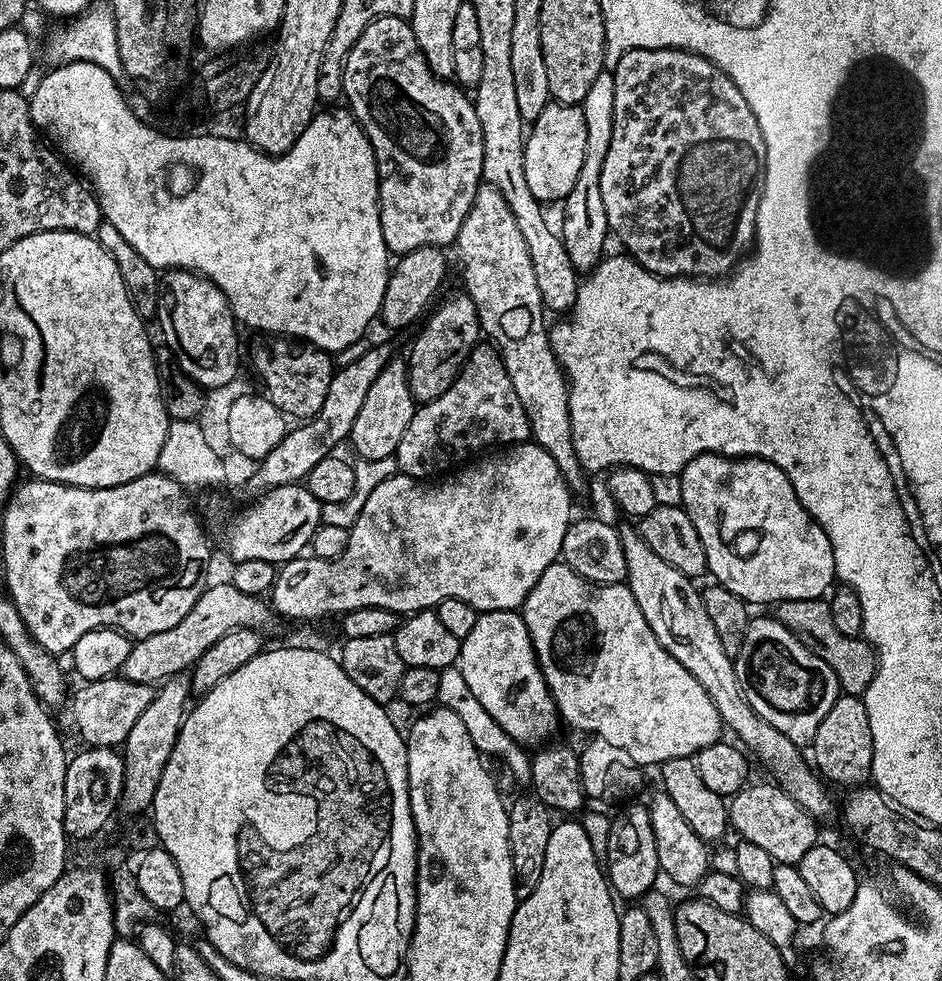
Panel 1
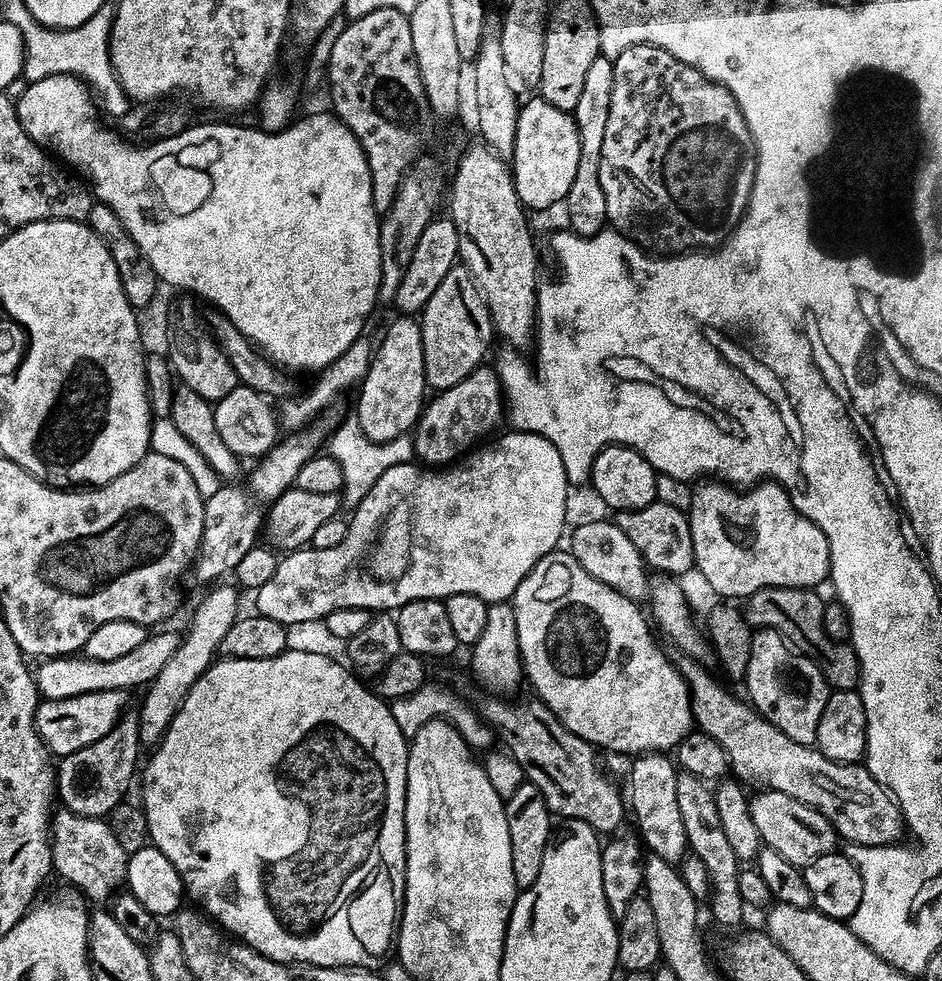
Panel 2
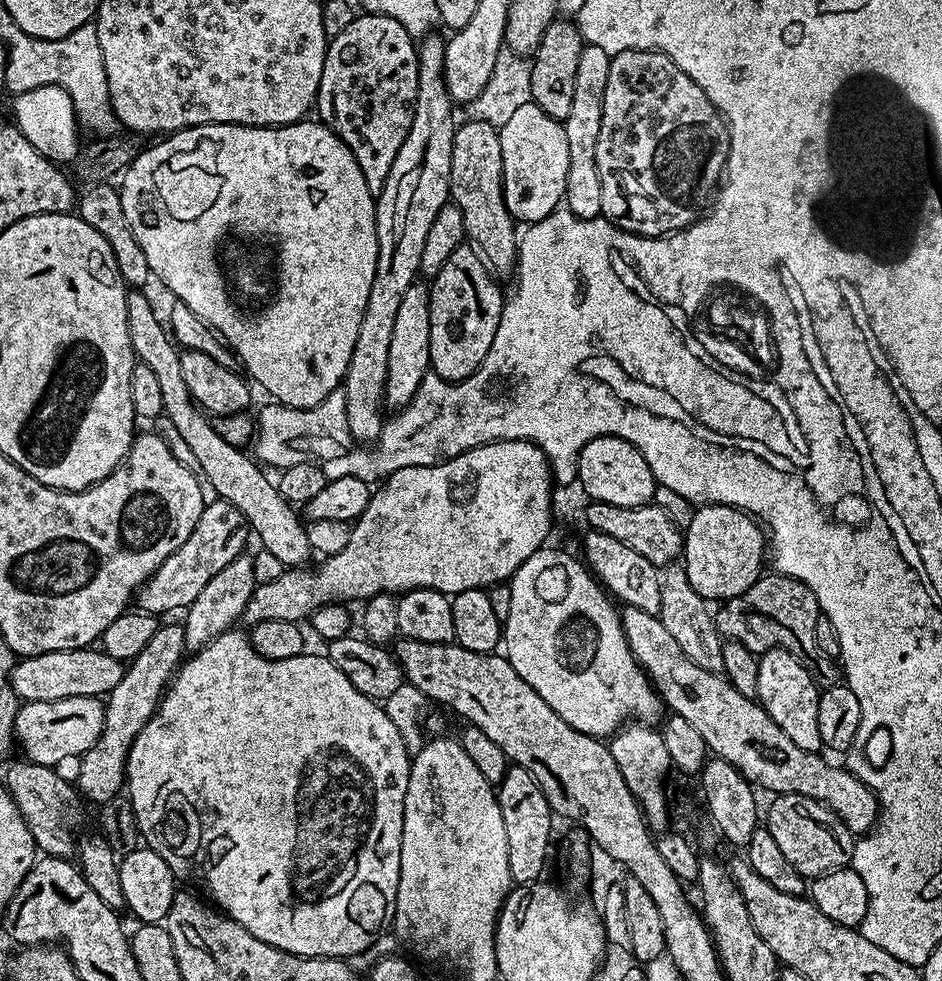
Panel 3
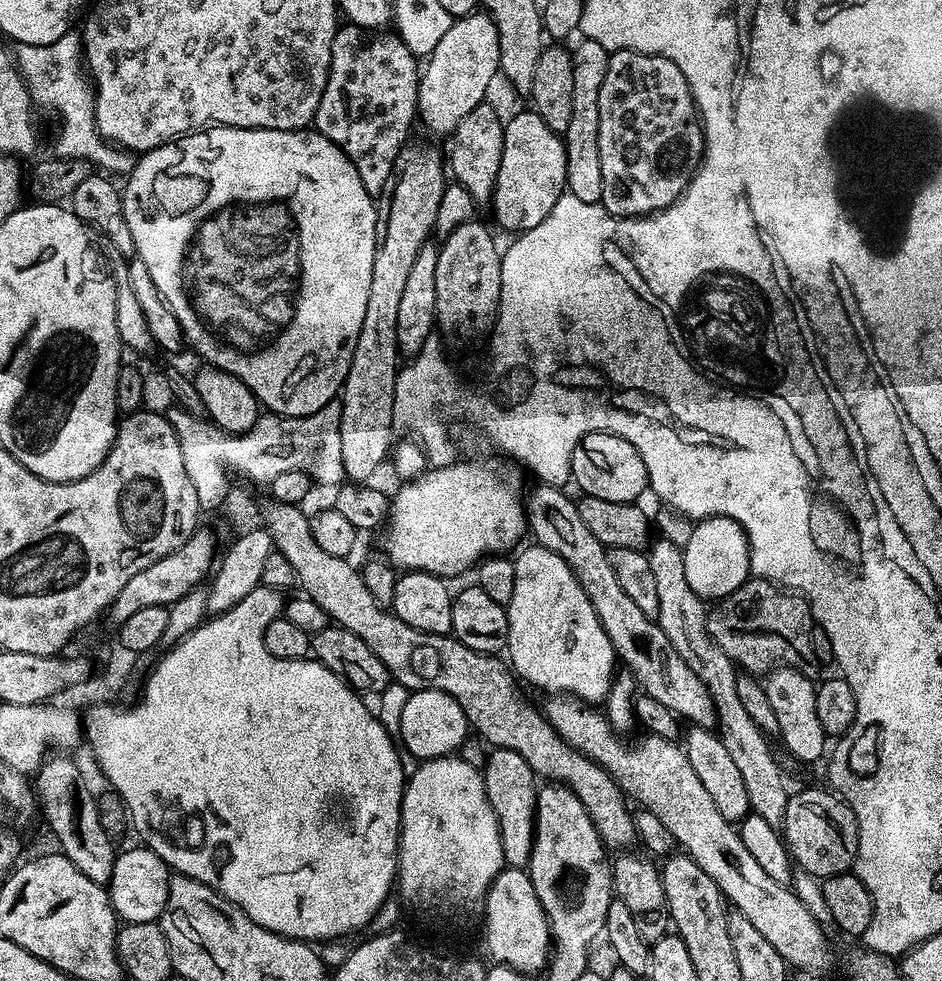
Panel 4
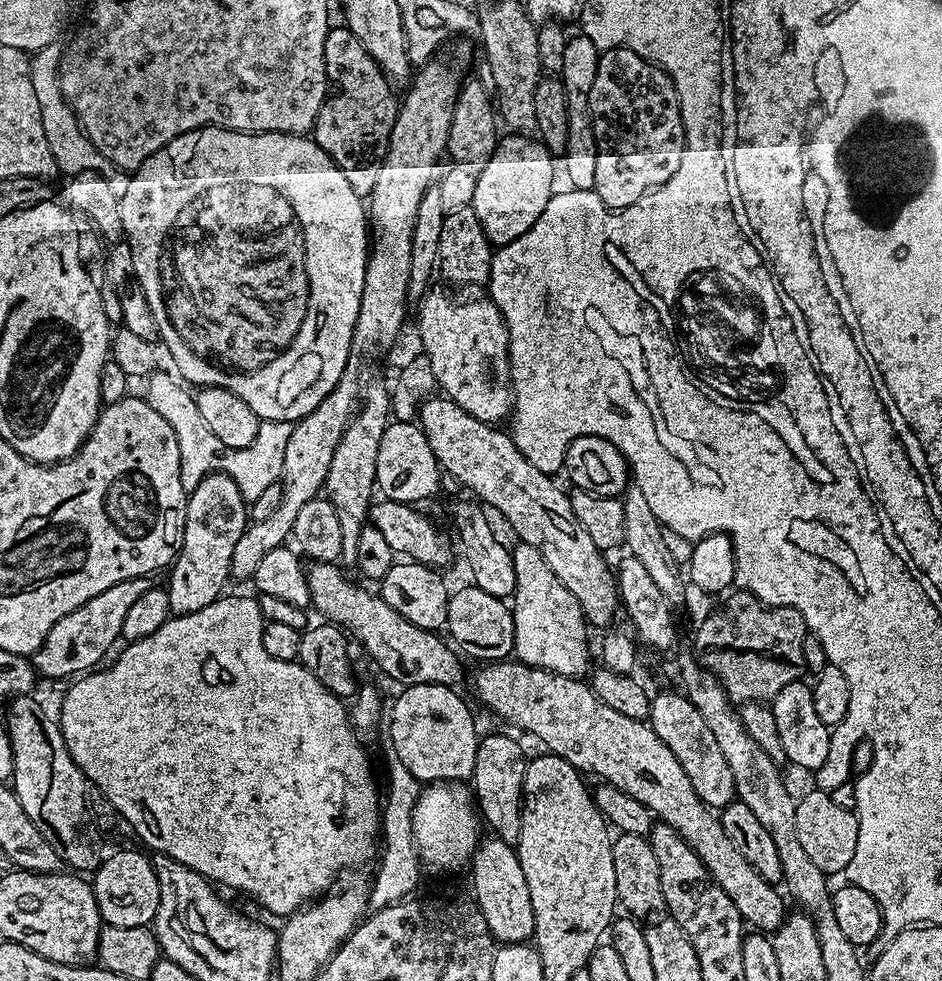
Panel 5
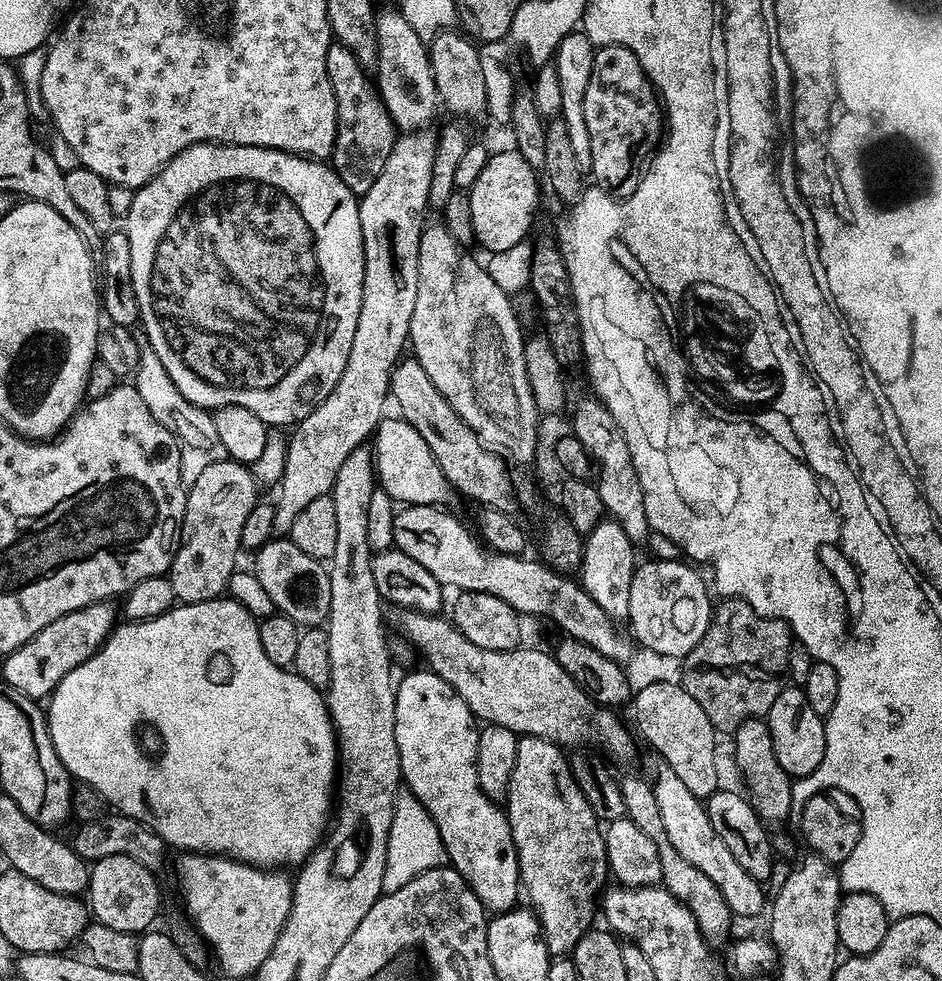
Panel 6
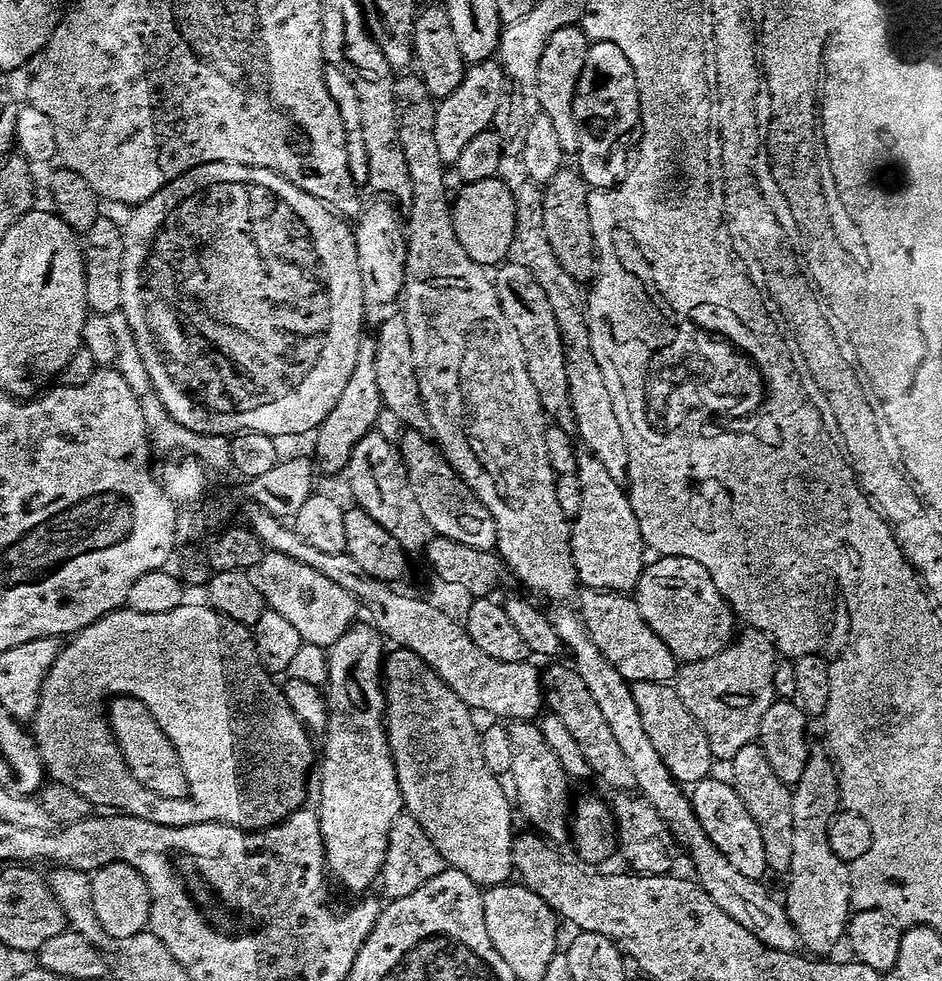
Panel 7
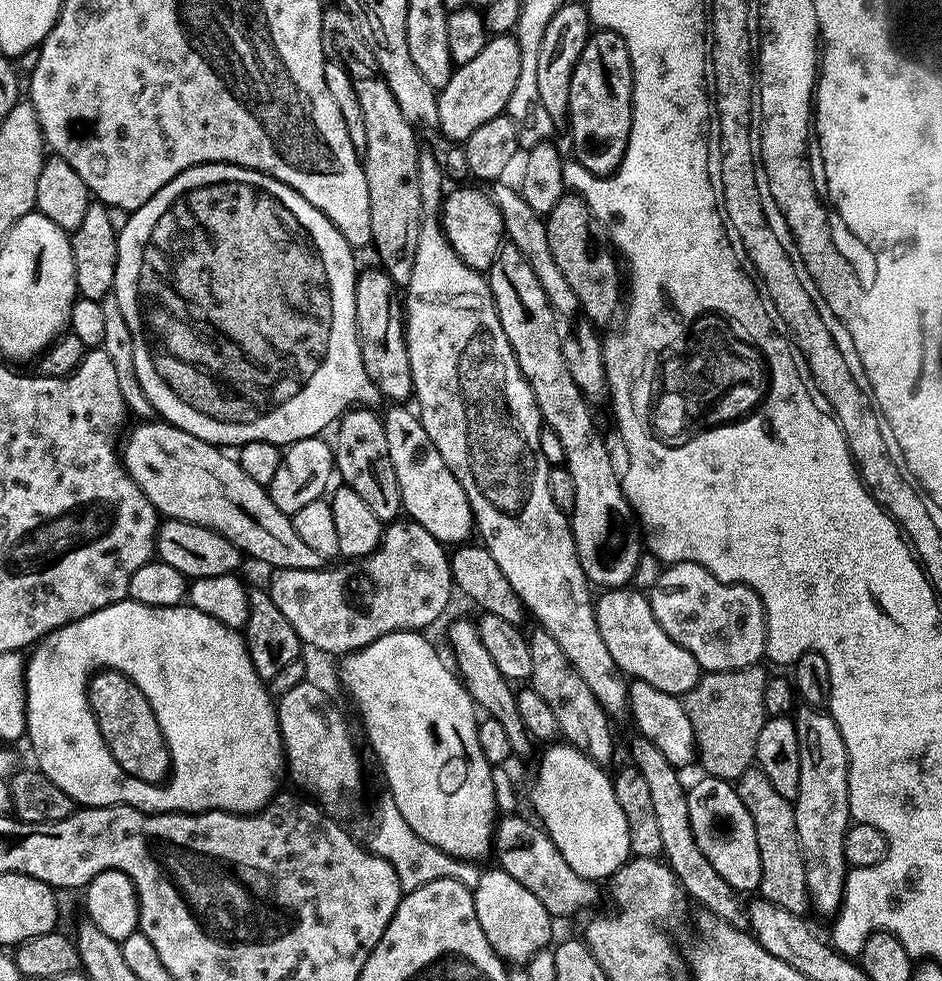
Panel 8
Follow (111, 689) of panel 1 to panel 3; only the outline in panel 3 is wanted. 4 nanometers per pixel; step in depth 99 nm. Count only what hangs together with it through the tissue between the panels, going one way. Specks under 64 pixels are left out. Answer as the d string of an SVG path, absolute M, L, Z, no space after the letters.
M98 696L58 698L50 702L21 703L16 715L15 739L24 747L23 755L34 764L60 766L63 760L79 758L98 742L104 725L104 700Z

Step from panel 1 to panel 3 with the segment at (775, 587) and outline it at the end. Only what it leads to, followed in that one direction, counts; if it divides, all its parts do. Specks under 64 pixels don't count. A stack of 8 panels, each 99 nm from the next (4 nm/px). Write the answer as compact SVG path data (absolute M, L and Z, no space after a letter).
M706 504L695 511L688 528L686 524L682 532L682 567L686 570L686 578L690 578L690 586L709 602L741 596L765 571L765 529L748 513L725 504Z

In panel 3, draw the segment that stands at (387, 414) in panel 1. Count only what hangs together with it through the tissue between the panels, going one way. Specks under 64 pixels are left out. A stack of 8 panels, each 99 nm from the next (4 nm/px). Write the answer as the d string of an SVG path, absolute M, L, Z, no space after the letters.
M417 282L402 294L402 303L390 337L390 362L386 362L384 402L389 409L402 410L414 398L422 378L430 371L430 298L429 285Z

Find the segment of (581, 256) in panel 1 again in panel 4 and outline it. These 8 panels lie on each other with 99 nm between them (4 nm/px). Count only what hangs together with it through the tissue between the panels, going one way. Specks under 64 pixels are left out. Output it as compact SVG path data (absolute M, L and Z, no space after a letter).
M581 39L577 48L571 49L572 69L574 70L574 106L570 113L570 126L562 133L566 150L566 192L574 198L582 198L582 202L599 204L602 198L602 158L598 150L598 94L602 90L602 82L606 79L606 66L609 53L598 42Z

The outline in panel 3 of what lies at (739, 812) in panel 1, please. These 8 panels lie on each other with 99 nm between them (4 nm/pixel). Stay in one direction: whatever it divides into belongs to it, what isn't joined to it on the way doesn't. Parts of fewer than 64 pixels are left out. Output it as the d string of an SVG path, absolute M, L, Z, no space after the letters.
M776 794L771 797L766 826L776 844L786 854L786 859L794 865L805 878L821 876L823 872L832 872L836 868L851 865L852 851L856 845L854 834L831 812L825 804L802 794Z

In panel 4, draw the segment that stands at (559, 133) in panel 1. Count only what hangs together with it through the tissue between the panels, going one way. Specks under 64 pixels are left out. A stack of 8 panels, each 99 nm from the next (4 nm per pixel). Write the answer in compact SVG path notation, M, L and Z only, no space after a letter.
M534 110L517 111L504 125L502 162L498 166L496 189L490 201L490 209L496 220L511 234L519 234L538 226L554 202L566 188L566 150L564 141Z

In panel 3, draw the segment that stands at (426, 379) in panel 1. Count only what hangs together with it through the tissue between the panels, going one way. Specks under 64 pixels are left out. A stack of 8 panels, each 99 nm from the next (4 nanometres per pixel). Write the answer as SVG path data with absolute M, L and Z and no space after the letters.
M470 244L455 248L429 285L431 371L452 383L459 383L480 368L497 334L506 298L490 276L491 271L477 249Z

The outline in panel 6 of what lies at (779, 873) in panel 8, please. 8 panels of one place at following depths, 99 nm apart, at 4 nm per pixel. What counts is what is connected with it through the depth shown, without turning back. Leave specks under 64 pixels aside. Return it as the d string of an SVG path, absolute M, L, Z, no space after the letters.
M757 718L742 722L736 728L731 740L736 747L736 768L744 779L743 791L752 804L752 809L760 815L765 825L782 823L794 807L792 798L794 780L786 774L786 770L782 770L782 762L778 762L778 754L774 754L774 738L770 738L767 719Z

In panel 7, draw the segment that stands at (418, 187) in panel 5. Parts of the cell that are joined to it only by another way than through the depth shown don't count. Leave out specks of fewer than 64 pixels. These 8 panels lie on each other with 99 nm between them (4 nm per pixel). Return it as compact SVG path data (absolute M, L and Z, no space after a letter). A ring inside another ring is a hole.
M376 198L373 204L368 204L361 210L356 224L354 220L358 274L362 274L362 294L369 309L392 304L395 300L397 303L404 290L408 234L402 212L399 212L391 202L393 203L388 198ZM361 339L354 368L350 370L350 378L347 379L342 394L338 394L336 404L326 414L319 427L315 429L316 460L320 463L320 468L324 472L343 473L355 443L375 429L382 407L376 375L376 346L377 341L375 339Z

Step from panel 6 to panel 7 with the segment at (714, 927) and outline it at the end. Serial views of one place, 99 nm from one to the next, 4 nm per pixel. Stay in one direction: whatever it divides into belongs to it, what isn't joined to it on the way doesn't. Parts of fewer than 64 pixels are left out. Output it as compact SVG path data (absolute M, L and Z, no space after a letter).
M560 662L549 663L552 665L548 669L545 667L542 672L542 696L547 707L554 714L558 714L566 730L570 730L570 735L581 747L586 762L590 762L590 770L595 779L598 778L602 783L609 784L616 792L635 789L634 769L626 759L626 753L614 739L614 733L610 731L610 725L606 723L604 715L594 702L594 697L590 695L586 682L582 682L582 674L578 674L578 670L571 663L556 663Z

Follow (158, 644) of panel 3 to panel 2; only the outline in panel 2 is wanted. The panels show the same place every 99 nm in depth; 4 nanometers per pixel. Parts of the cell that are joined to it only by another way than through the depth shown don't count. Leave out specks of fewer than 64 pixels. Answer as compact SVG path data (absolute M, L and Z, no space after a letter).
M128 710L121 715L110 734L102 734L98 742L90 742L90 746L82 746L82 750L74 750L74 754L59 761L55 786L59 803L61 800L64 803L61 805L74 814L107 817L127 797L124 795L132 784L132 775L135 772L137 775L141 763L140 751L140 717L135 711Z

